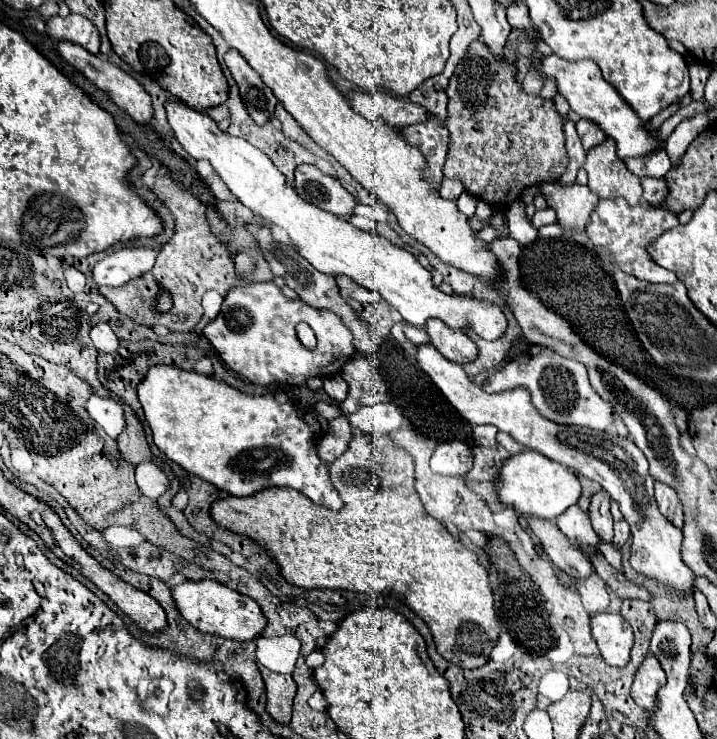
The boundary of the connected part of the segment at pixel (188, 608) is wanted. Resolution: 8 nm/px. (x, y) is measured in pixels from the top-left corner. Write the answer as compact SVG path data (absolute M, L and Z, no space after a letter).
M212 579L184 581L176 587L172 587L172 595L174 595L174 601L176 601L182 617L202 633L220 635L226 639L236 639L236 641L252 641L266 627L266 617L264 617L260 605L252 597L240 595L238 591L226 587L218 581L212 581Z

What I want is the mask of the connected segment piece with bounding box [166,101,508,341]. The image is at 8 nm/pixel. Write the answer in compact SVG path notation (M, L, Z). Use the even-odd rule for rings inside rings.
M168 101L166 113L178 143L194 159L206 159L242 205L246 205L262 219L282 227L290 235L290 241L296 245L298 253L318 271L334 277L346 275L364 289L380 291L384 301L392 305L402 315L402 319L414 327L422 329L426 327L428 319L440 319L454 331L472 329L478 337L486 341L496 341L504 335L508 321L498 305L478 301L468 295L448 295L440 291L434 285L430 271L424 269L410 251L392 245L384 237L366 233L352 223L318 209L312 203L306 203L304 199L300 199L294 187L286 183L284 175L272 165L272 161L260 149L252 147L246 139L222 133L206 113L194 111L184 103Z

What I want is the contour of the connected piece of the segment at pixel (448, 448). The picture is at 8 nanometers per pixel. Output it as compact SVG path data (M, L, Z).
M462 441L440 443L430 459L430 467L440 475L460 475L464 477L472 467L472 449Z

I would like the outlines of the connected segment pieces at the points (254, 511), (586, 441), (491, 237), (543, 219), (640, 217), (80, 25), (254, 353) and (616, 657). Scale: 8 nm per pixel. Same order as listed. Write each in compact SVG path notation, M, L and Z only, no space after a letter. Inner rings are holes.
M362 434L360 436L354 436L349 443L348 451L338 457L334 463L330 463L330 479L334 483L334 487L338 489L342 501L344 501L344 507L342 511L330 511L326 507L318 507L314 505L308 497L304 495L298 495L298 491L294 489L286 489L286 487L272 487L272 489L264 489L264 491L258 491L256 495L252 497L226 497L226 499L218 499L212 503L210 507L210 515L212 519L220 525L220 527L226 527L234 533L244 533L252 539L256 539L258 543L264 545L266 551L270 551L270 555L276 559L284 579L292 585L298 585L302 589L316 589L316 587L326 587L326 589L344 589L344 591L354 591L354 593L388 593L392 594L397 599L402 599L410 605L410 609L414 613L418 613L426 625L430 627L432 635L434 635L434 641L436 641L436 649L438 653L454 663L454 665L460 665L464 669L476 669L476 667L482 667L494 645L496 645L496 639L500 637L502 633L502 625L500 625L500 619L496 615L496 609L494 609L494 595L492 595L492 589L490 589L490 581L488 581L488 571L480 565L478 557L474 551L466 549L454 535L450 535L446 531L444 525L440 525L440 521L432 519L422 503L420 503L420 497L416 495L416 489L414 489L414 461L412 457L408 457L408 451L404 451L400 445L396 445L388 435L369 435Z
M418 345L416 355L418 355L418 365L430 375L434 385L444 393L444 397L458 409L458 413L466 421L470 421L472 425L484 425L484 423L496 425L500 431L506 431L508 435L512 435L520 445L524 445L532 451L538 451L542 455L546 455L548 459L554 459L554 461L566 465L574 473L580 473L580 475L600 483L604 487L604 491L610 495L610 499L620 505L620 511L622 511L626 523L630 525L630 533L632 533L632 559L630 559L630 563L632 563L632 567L642 575L650 575L650 577L658 579L662 585L670 585L672 589L692 591L694 573L684 565L684 561L680 557L682 529L676 529L672 523L668 523L668 519L664 519L664 515L660 515L656 499L654 499L654 479L648 473L648 461L630 437L620 437L616 433L608 435L606 431L592 431L588 427L556 425L556 423L544 419L540 413L536 413L536 409L530 403L530 393L526 389L514 389L514 391L504 391L504 393L486 393L482 387L478 387L470 381L470 377L464 373L462 365L444 359L432 345Z
M486 226L483 230L476 233L476 237L480 240L486 241L486 243L490 243L496 239L506 238L508 235L508 229L506 227L503 231L499 232L491 226Z
M546 207L542 211L536 211L536 215L532 217L532 223L534 223L534 227L556 223L556 211L552 211L552 207Z
M598 199L596 209L590 215L586 225L586 235L598 251L604 251L608 259L620 267L624 273L634 275L638 279L650 283L674 283L676 275L668 269L656 265L650 255L646 253L646 243L652 243L660 233L678 225L678 215L668 215L668 211L660 211L658 207L650 205L628 205L624 199Z
M54 15L52 19L48 19L48 35L56 41L72 41L78 43L82 47L86 47L90 53L98 55L100 49L100 35L94 27L92 21L84 19L82 15Z
M272 281L232 287L224 297L218 317L204 327L204 335L232 371L256 385L304 385L308 377L340 373L344 363L356 355L354 337L336 313L316 311L316 307L308 307L300 299L286 299ZM300 321L308 323L316 333L316 347L312 351L296 337L294 327Z
M600 615L592 617L592 637L596 639L600 655L604 657L604 661L608 665L614 665L614 667L628 665L634 637L632 637L630 627L626 627L626 623L622 625L622 629L610 629L608 619L600 621ZM626 629L628 629L628 633L626 633Z

